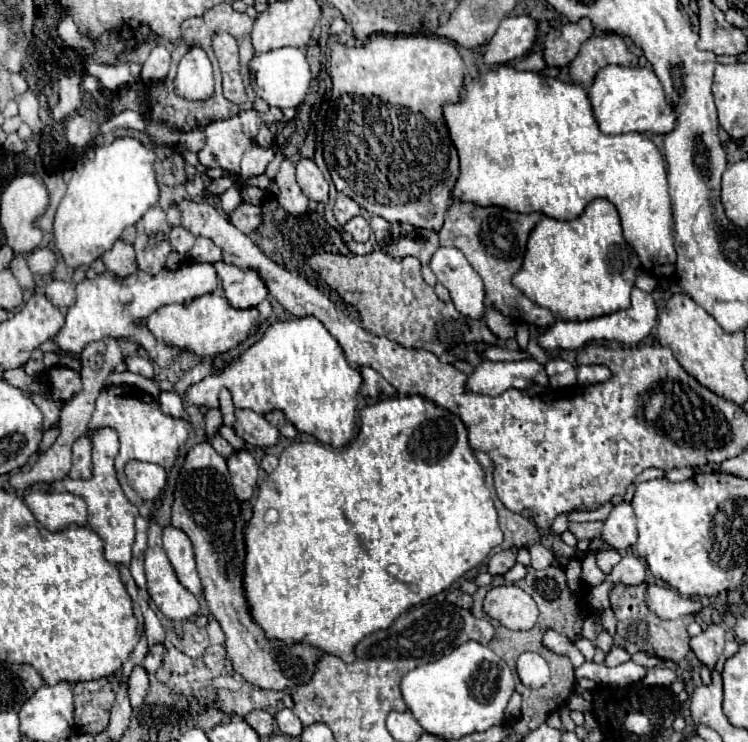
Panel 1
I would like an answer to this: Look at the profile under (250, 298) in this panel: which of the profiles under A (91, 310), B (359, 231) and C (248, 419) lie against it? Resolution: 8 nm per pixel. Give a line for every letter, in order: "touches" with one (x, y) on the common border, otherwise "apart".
A: touches (217, 272)
B: apart
C: apart

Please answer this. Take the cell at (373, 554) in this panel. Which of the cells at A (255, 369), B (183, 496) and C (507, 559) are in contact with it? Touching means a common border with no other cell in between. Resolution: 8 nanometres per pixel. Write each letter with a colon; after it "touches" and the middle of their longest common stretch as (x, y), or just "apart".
A: touches (345, 444)
B: touches (249, 606)
C: touches (490, 555)

